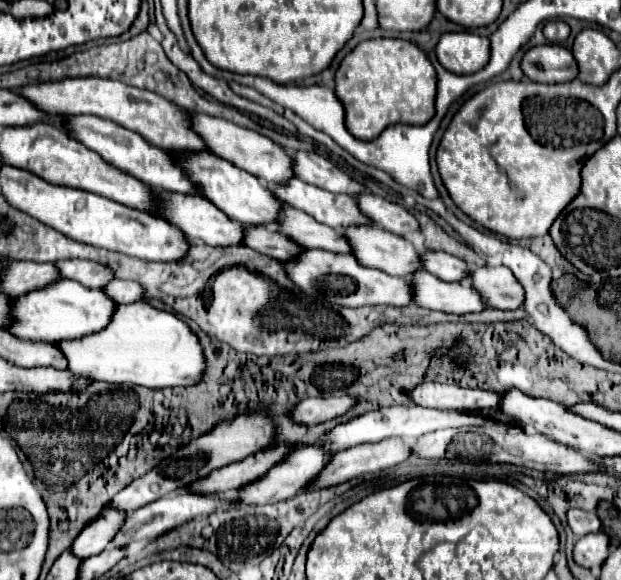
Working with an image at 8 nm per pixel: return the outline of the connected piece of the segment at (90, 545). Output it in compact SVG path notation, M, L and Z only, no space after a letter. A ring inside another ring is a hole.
M106 508L96 520L92 520L80 532L80 536L72 544L72 552L82 560L100 554L104 548L112 544L112 536L116 536L116 532L120 530L120 524L124 524L124 518L128 518L126 512Z

